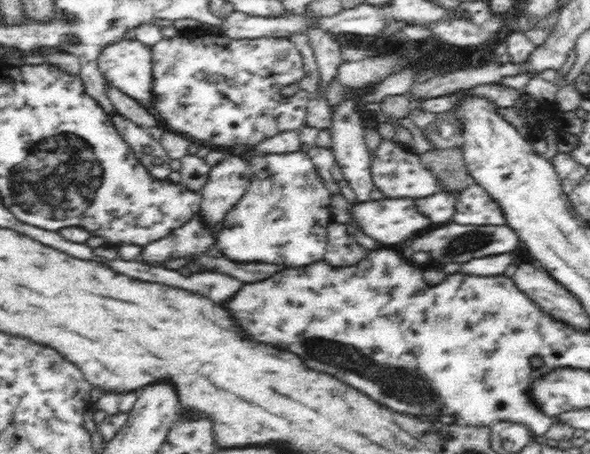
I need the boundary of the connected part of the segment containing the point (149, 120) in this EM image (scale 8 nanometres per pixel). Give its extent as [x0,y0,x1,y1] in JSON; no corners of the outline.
[106,84,158,128]

